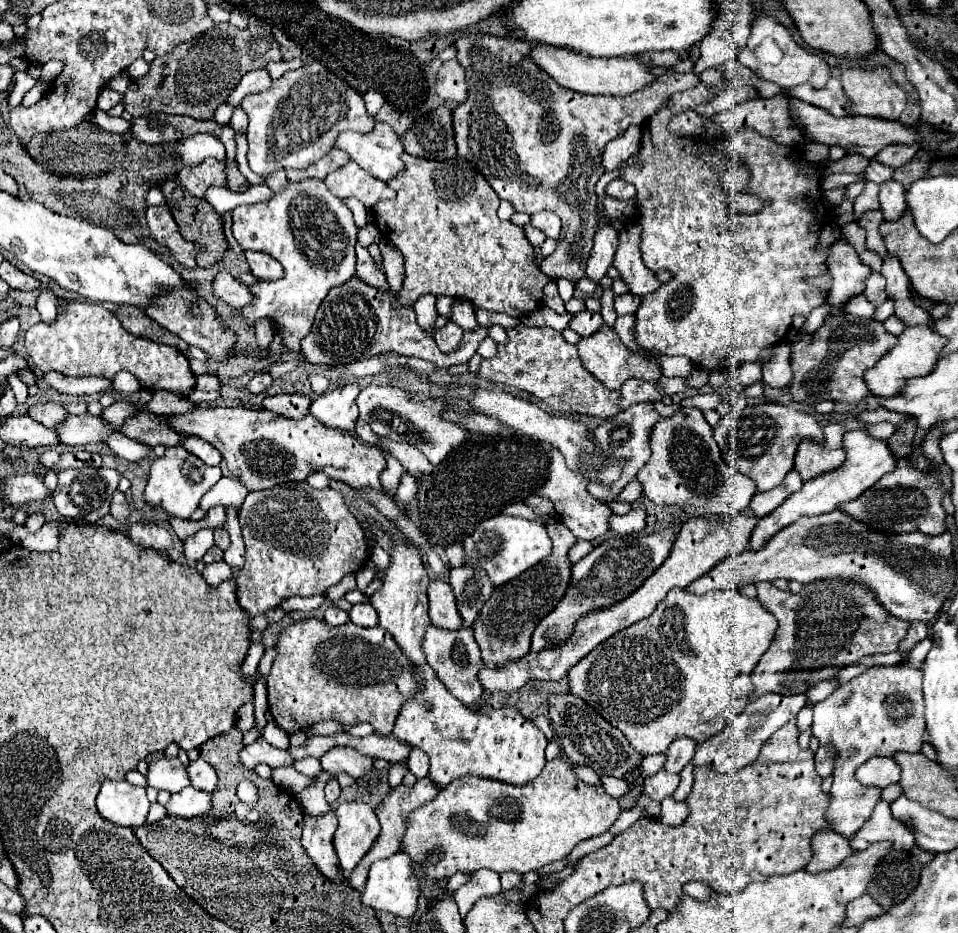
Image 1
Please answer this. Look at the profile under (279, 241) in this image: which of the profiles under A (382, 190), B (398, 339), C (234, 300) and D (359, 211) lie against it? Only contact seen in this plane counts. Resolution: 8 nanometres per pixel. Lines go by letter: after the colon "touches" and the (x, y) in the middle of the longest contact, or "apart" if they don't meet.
A: touches (330, 191)
B: touches (316, 312)
C: touches (249, 301)
D: touches (351, 212)

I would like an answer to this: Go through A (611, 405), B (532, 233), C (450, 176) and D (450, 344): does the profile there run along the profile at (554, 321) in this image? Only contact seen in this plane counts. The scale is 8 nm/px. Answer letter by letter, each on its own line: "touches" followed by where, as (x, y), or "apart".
A: touches (540, 327)
B: apart
C: touches (530, 312)
D: apart

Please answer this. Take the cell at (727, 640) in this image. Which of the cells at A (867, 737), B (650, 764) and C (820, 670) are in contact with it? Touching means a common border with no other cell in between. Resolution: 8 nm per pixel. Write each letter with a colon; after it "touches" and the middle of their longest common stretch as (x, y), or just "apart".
A: apart
B: touches (654, 753)
C: touches (770, 642)

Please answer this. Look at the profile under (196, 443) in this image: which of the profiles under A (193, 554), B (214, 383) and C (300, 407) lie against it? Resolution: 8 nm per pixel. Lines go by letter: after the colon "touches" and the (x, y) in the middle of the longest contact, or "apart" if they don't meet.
A: apart
B: apart
C: apart

